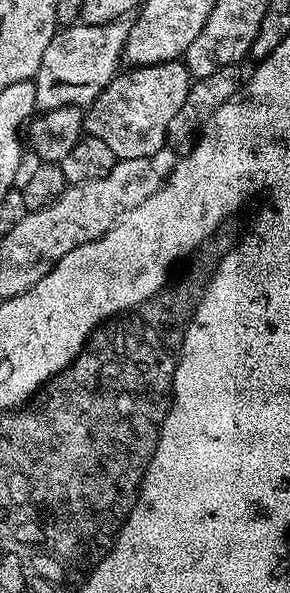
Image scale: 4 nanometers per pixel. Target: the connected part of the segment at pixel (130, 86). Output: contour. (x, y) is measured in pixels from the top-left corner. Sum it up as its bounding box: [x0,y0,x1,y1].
[84,60,190,160]

